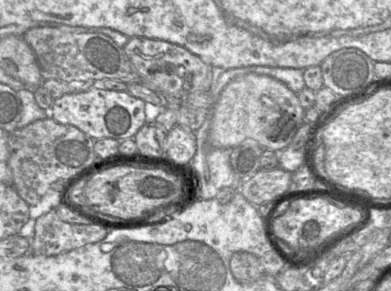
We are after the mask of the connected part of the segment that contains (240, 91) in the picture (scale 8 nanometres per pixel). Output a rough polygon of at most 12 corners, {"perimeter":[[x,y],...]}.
{"perimeter":[[236,77],[209,109],[208,143],[287,148],[304,123],[281,81]]}

